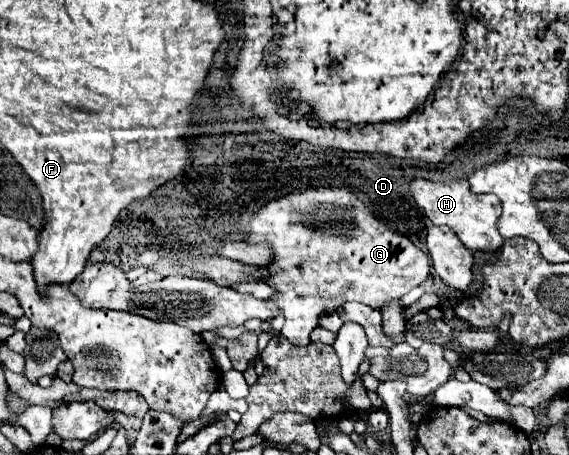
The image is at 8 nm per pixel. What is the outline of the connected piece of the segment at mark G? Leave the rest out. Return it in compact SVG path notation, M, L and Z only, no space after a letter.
M310 188L308 192L296 192L262 204L252 214L252 234L246 242L268 242L276 250L276 262L268 266L272 272L268 284L280 292L272 300L284 310L288 320L282 328L282 336L296 346L310 344L310 332L318 326L322 314L338 310L346 302L360 302L380 310L388 302L398 300L412 288L420 286L430 274L428 256L406 236L388 230L388 226L376 220L346 188Z

